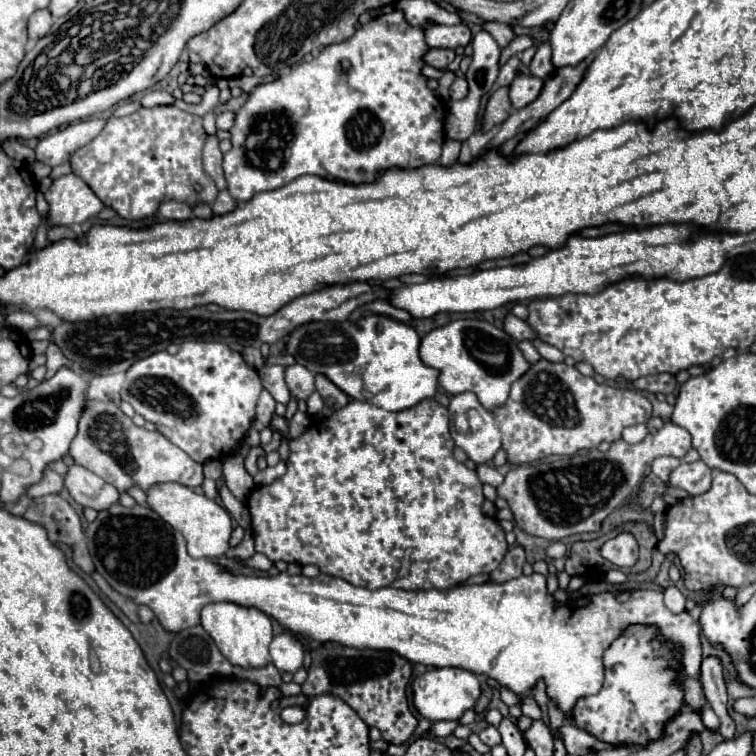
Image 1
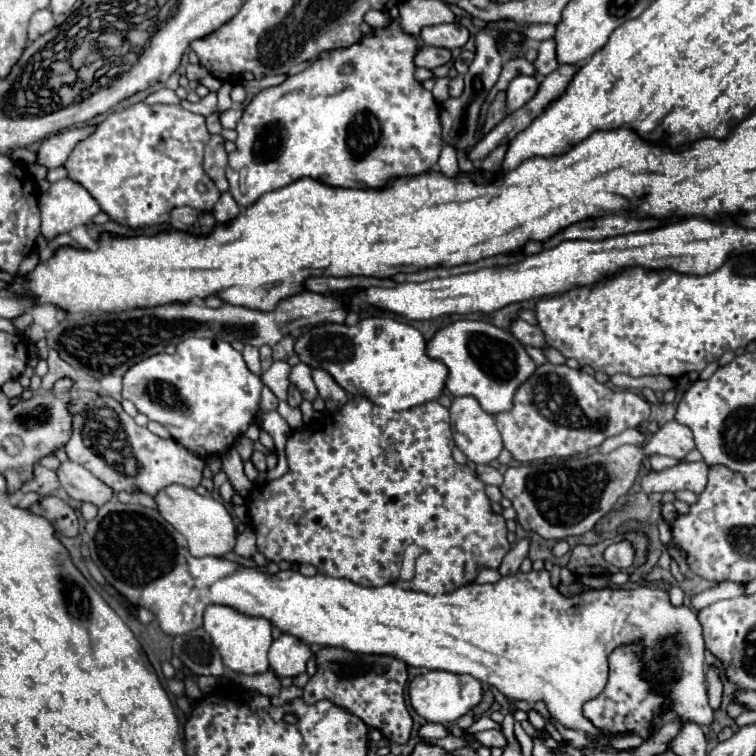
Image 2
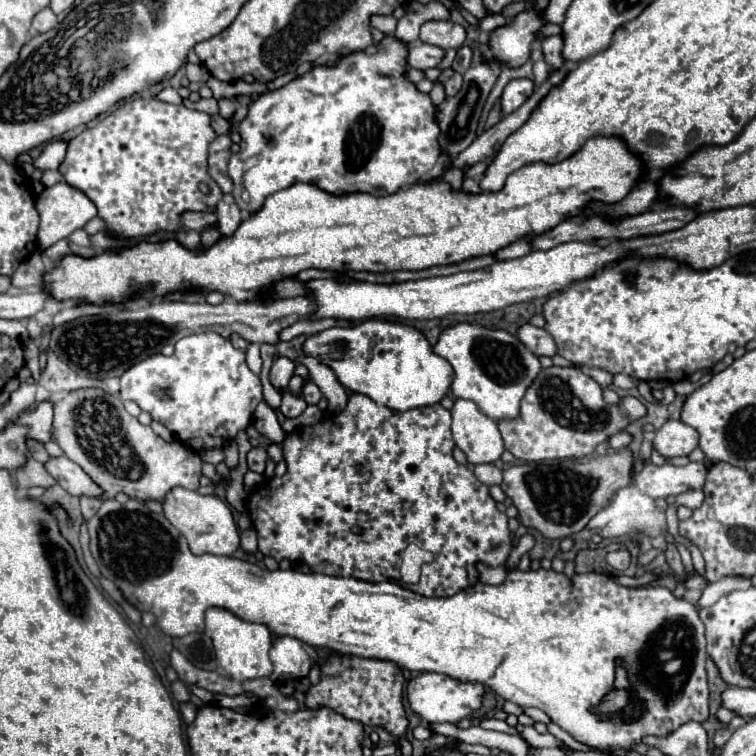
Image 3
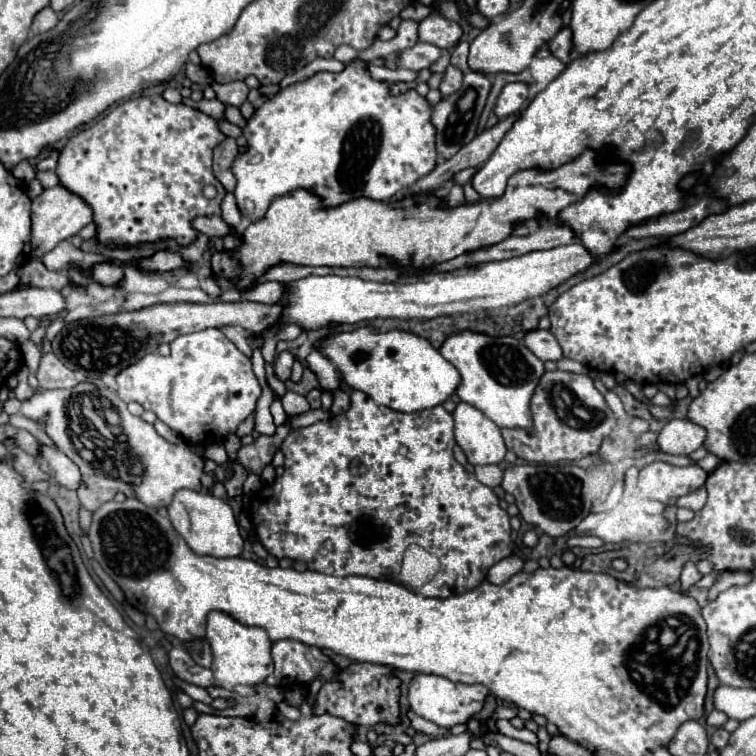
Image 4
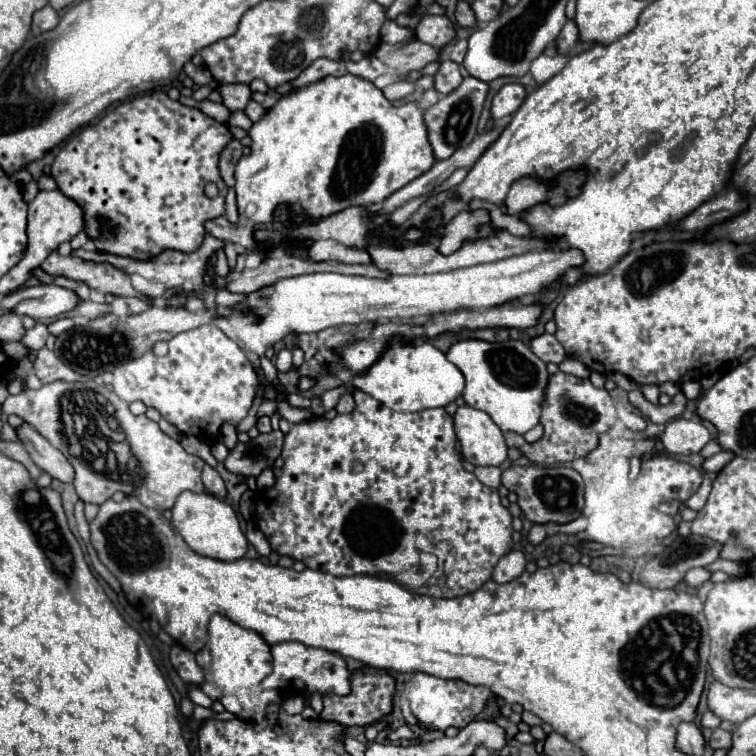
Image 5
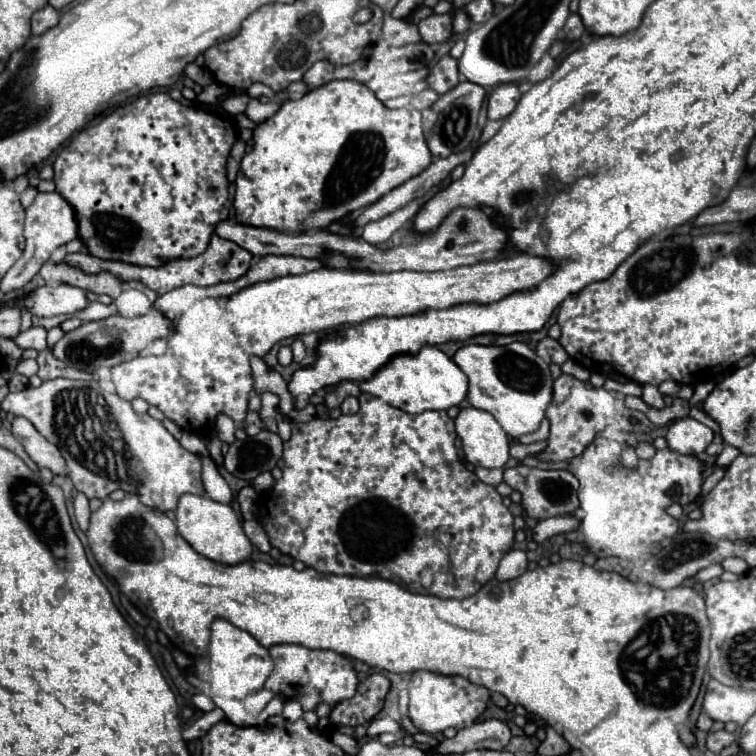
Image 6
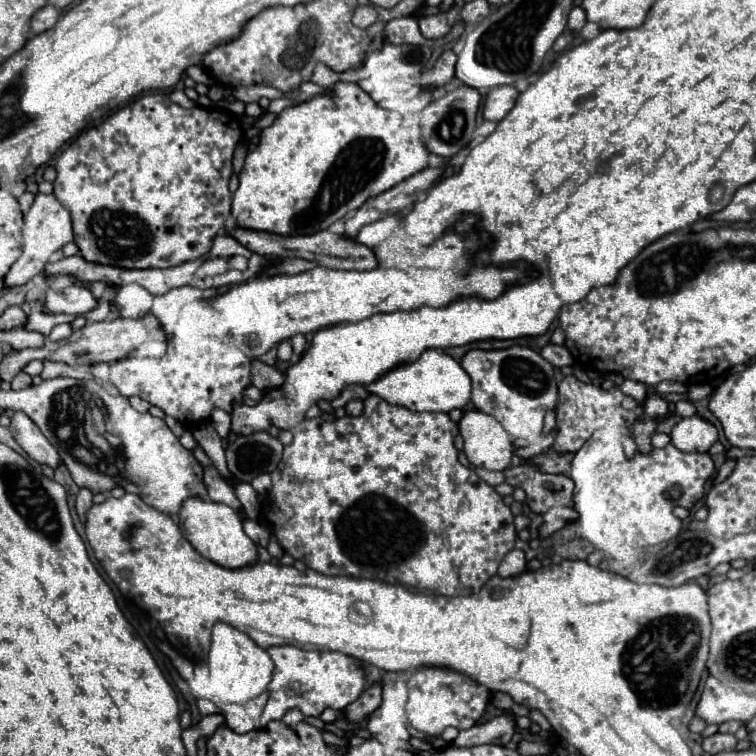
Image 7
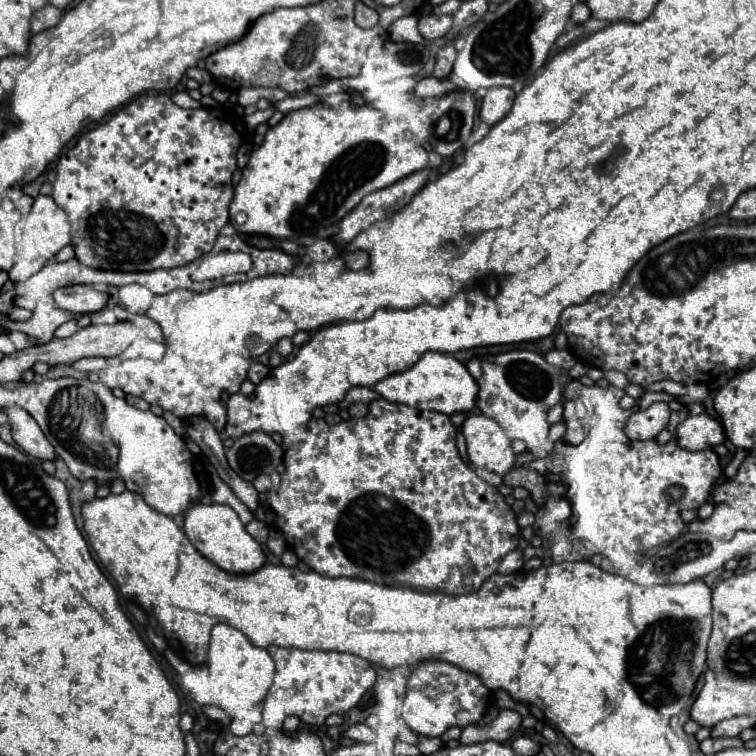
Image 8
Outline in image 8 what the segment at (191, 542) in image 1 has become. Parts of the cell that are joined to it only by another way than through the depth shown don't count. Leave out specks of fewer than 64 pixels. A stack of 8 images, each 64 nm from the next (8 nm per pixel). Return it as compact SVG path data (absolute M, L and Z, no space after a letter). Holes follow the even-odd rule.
M198 502L196 506L190 506L184 516L184 532L188 540L204 558L208 558L218 568L232 574L250 574L264 566L266 554L262 546L246 532L246 526L240 522L238 514L230 506Z

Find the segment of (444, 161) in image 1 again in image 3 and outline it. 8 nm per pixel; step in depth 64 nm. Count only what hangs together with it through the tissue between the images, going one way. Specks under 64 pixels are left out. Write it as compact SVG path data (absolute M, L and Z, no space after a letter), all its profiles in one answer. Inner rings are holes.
M452 168L452 170L444 172L444 180L452 186L452 190L454 190L454 192L458 192L458 190L462 188L462 180L464 180L464 176L462 176L462 172L460 172L460 170Z

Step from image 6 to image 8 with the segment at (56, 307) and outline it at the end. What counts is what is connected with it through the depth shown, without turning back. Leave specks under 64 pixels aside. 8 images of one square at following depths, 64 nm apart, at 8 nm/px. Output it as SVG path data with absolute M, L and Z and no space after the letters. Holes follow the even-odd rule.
M72 284L72 286L58 288L54 292L56 304L64 310L70 310L72 314L100 312L106 306L108 298L110 298L108 294L96 292L92 286L86 286L86 284Z

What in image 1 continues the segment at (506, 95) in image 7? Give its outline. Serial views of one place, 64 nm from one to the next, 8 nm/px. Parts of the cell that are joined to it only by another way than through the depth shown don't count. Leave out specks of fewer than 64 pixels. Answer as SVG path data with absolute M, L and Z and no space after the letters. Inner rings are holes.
M516 76L510 84L510 102L514 108L524 108L528 102L536 100L536 94L540 94L544 86L544 80L536 76Z

